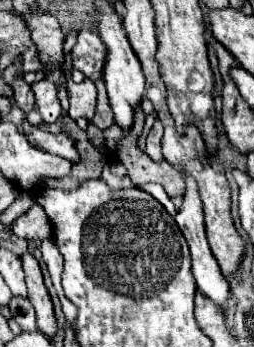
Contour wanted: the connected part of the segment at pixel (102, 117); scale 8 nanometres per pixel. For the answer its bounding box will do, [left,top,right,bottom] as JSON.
[91,81,113,131]

